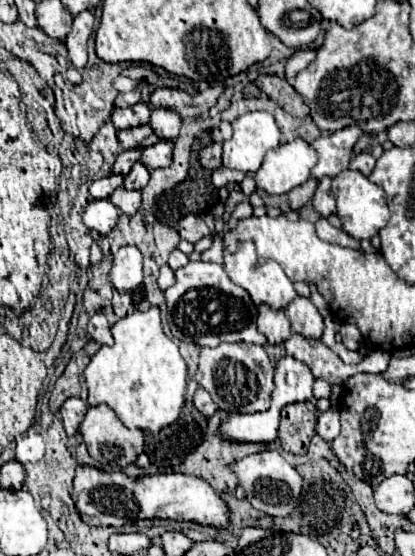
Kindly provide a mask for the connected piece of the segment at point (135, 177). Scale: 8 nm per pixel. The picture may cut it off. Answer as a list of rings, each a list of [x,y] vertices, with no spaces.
[[[136,161],[134,167],[132,167],[132,171],[124,177],[124,187],[126,189],[138,189],[138,191],[142,191],[148,185],[148,177],[150,177],[150,173],[148,173],[146,165],[142,161]]]

